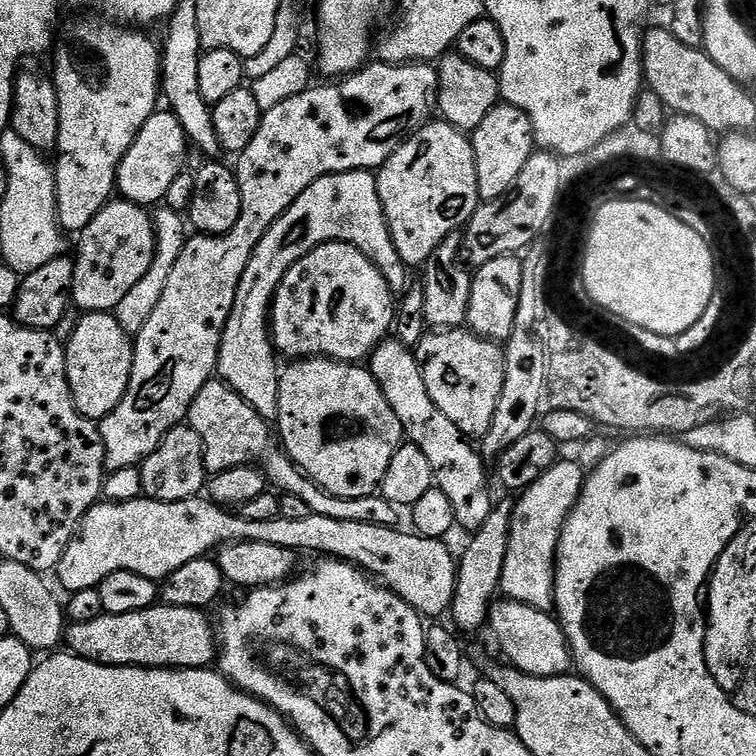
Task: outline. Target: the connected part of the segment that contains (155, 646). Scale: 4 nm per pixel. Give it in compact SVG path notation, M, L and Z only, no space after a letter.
M155 604L140 611L123 612L121 615L105 613L92 622L71 623L65 631L65 639L73 655L96 664L116 667L206 668L215 661L218 642L215 627L213 623L211 626L207 616L199 608Z

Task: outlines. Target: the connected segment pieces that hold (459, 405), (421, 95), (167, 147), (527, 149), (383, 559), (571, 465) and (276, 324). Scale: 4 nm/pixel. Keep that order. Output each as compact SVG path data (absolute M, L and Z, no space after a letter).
M461 326L429 331L414 351L434 406L438 406L464 436L481 438L487 434L502 394L505 349L497 341L486 340Z
M369 62L359 72L352 72L349 76L342 76L333 79L331 82L324 83L328 84L320 84L318 86L316 84L315 86L308 87L304 93L295 94L294 97L286 99L286 102L281 102L278 106L274 106L273 109L265 111L258 134L254 136L254 142L250 142L250 146L246 146L246 150L239 153L237 160L240 161L234 164L234 171L238 186L242 190L242 214L238 218L238 223L234 226L234 230L230 230L224 236L193 235L186 242L182 254L178 254L178 262L174 262L174 270L170 270L170 279L167 280L166 286L162 290L162 298L158 298L158 306L154 306L154 314L150 314L150 318L146 318L146 326L142 326L142 330L135 333L132 346L134 362L130 370L130 386L126 386L126 394L122 398L122 402L118 402L118 406L114 406L114 410L107 418L99 421L98 427L102 434L102 442L104 443L105 473L110 473L114 470L126 470L126 466L139 466L143 464L147 456L154 454L154 450L158 450L162 438L166 438L166 434L170 434L170 430L174 430L179 424L187 421L188 411L198 394L198 390L202 390L202 386L206 381L213 379L214 373L216 372L218 350L222 342L222 334L226 330L226 322L230 318L230 310L234 306L234 294L238 294L238 282L242 282L242 270L246 270L246 262L250 262L250 254L254 254L254 246L258 246L258 242L262 242L266 230L270 230L270 226L274 226L274 222L278 217L300 197L302 190L309 188L318 178L330 176L333 172L379 170L400 149L405 137L417 132L419 128L423 128L425 124L429 123L430 115L428 116L428 111L431 108L433 111L434 105L436 104L438 72L428 62L413 62L410 64Z
M158 110L146 122L146 126L142 126L142 130L138 134L138 138L134 138L134 146L130 146L130 150L126 152L126 158L122 158L122 162L118 166L118 174L116 175L116 192L123 199L128 200L132 204L141 206L156 206L161 203L160 200L172 188L172 183L180 176L180 171L184 168L184 159L188 156L188 148L190 149L190 137L188 129L182 126L182 122L171 110Z
M498 103L482 123L470 134L474 146L474 162L478 170L478 194L481 201L503 200L518 182L518 174L530 162L537 147L536 134L528 115L513 104Z
M141 498L134 502L118 502L117 504L109 504L107 502L98 502L92 507L84 516L84 521L76 533L76 537L69 542L68 548L64 551L64 557L60 560L60 564L55 568L55 575L60 575L60 584L65 588L65 593L71 594L78 590L86 590L87 588L99 588L100 583L106 579L110 574L115 572L133 572L142 578L150 578L157 582L163 582L170 574L174 574L174 570L178 570L181 566L186 566L186 562L194 562L199 556L208 556L215 553L224 544L233 544L234 542L267 542L273 546L282 546L288 548L297 554L303 552L321 552L319 555L324 558L331 558L333 560L344 560L348 564L354 564L361 568L365 574L371 574L379 583L383 584L385 588L390 588L394 594L398 594L398 598L402 598L417 612L423 614L425 617L436 616L432 618L440 618L440 615L447 613L452 607L452 599L454 598L454 590L456 589L456 566L457 561L454 559L454 552L447 548L447 543L444 540L431 540L425 536L418 536L411 531L396 532L395 527L387 528L386 526L374 526L370 522L342 522L342 518L326 518L322 514L309 514L306 518L282 518L280 515L274 518L266 518L266 522L254 522L250 518L246 518L242 514L234 513L227 507L219 504L213 504L207 498L197 498L195 500L183 500L182 502L158 502L157 500L149 500Z
M557 459L529 488L519 493L512 510L510 546L506 550L506 566L502 566L500 592L509 600L552 612L556 603L556 551L566 518L584 489L585 469L575 459Z
M331 240L328 244L318 245L310 250L310 254L294 262L286 278L282 278L272 300L270 313L272 344L281 357L364 362L383 340L389 339L397 320L398 300L382 270L378 270L378 266L374 266L374 262L353 244Z

